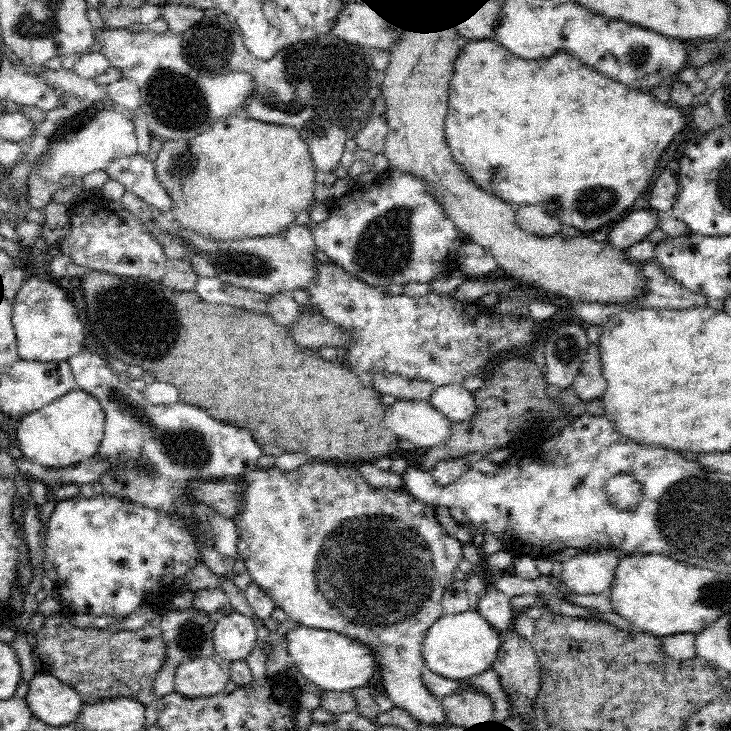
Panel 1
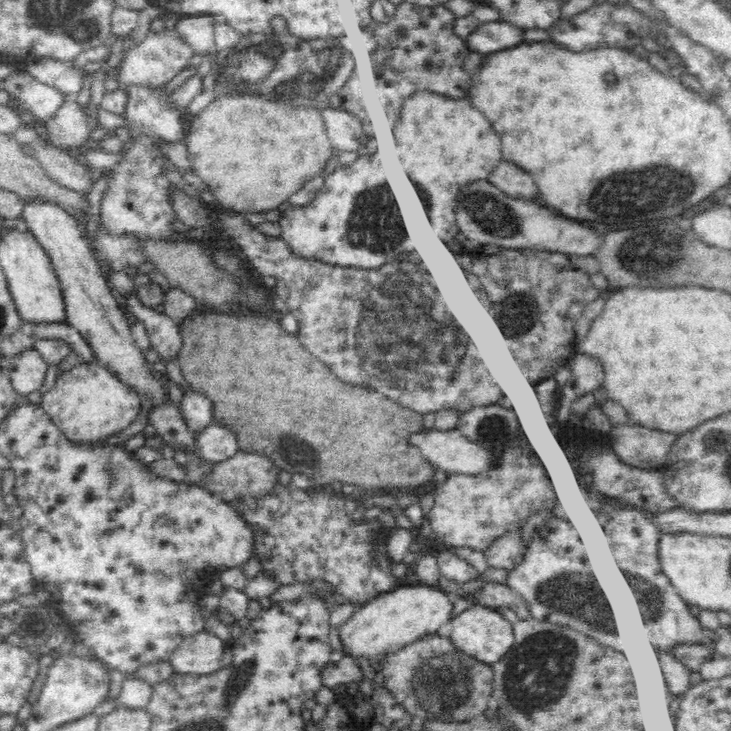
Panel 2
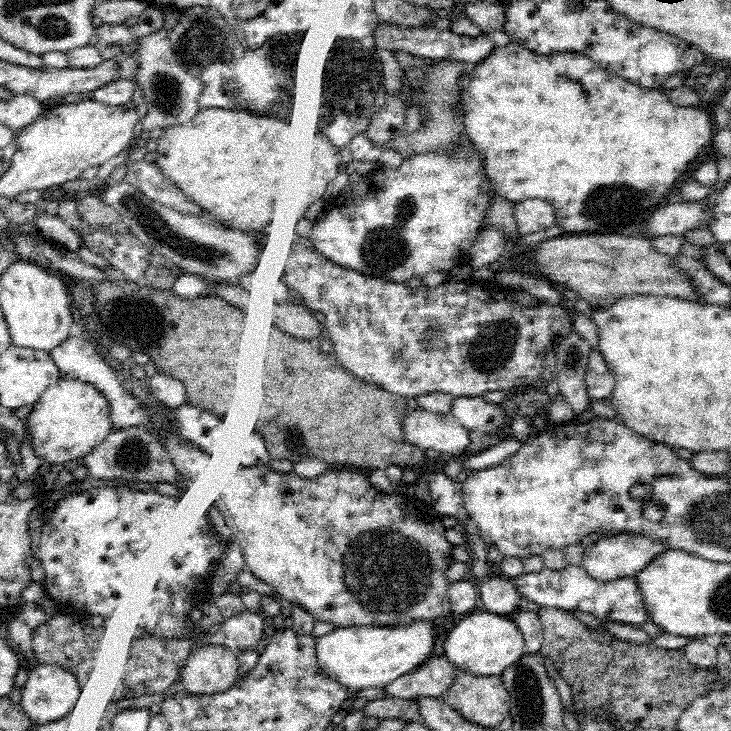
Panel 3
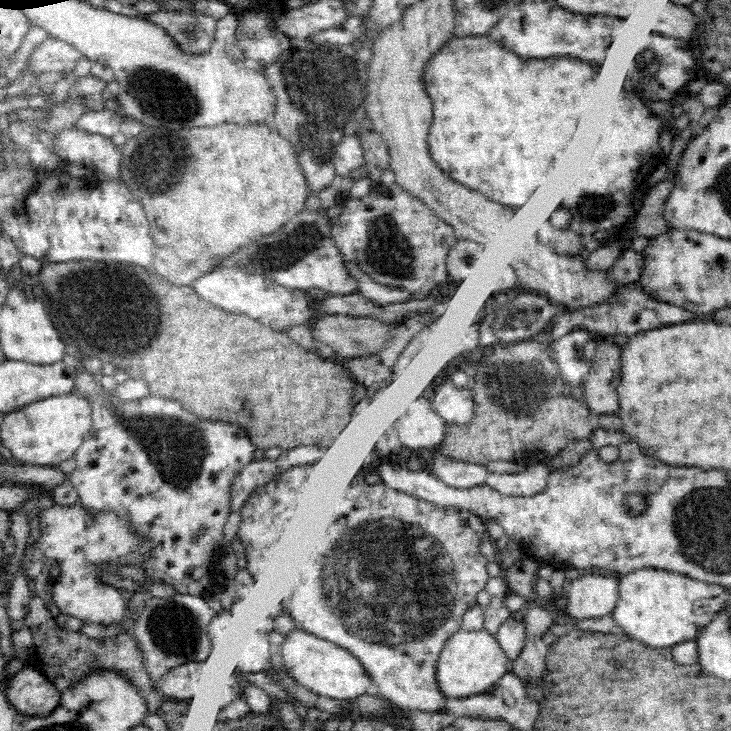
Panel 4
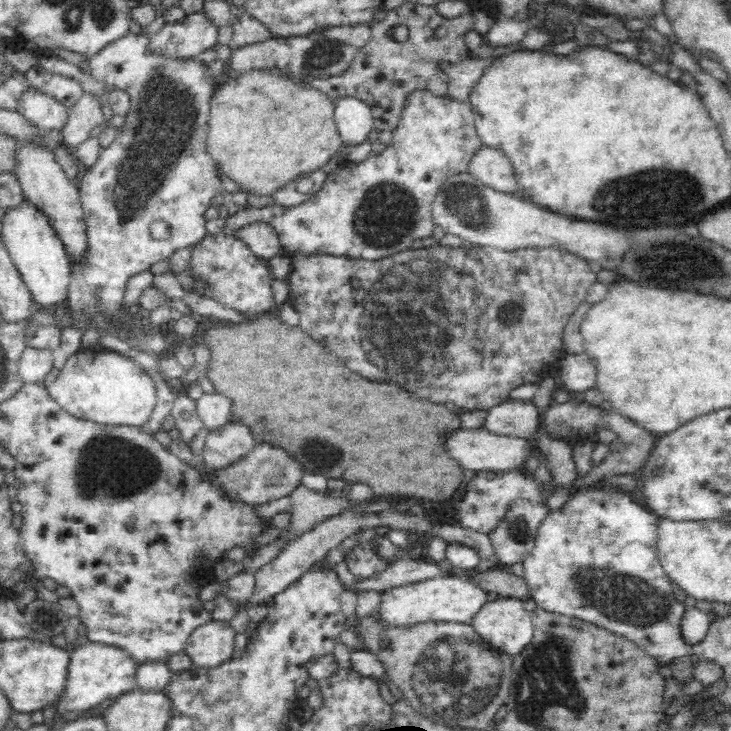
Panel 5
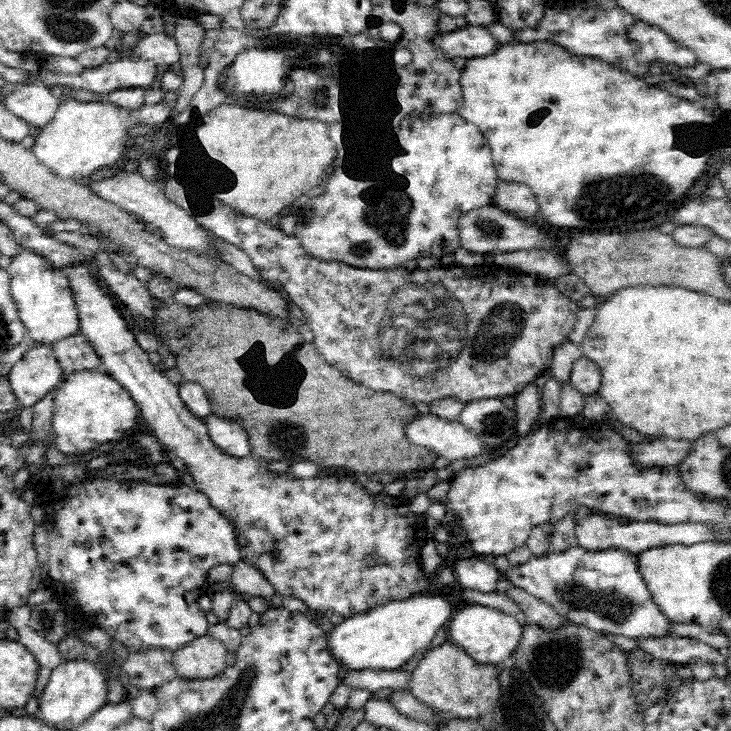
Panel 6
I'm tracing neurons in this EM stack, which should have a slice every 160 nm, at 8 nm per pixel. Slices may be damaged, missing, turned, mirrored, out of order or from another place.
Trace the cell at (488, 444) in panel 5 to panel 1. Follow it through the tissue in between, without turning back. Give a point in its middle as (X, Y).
(418, 422)

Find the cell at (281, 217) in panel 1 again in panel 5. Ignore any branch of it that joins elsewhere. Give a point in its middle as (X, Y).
(263, 132)

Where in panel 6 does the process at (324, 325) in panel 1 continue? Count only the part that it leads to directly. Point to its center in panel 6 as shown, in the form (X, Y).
(215, 280)

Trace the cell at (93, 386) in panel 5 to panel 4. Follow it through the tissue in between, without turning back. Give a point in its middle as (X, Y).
(47, 434)

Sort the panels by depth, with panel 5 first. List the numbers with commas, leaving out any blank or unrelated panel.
5, 2, 6, 3, 1, 4

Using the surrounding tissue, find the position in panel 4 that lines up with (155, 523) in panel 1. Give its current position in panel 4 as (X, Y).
(145, 517)

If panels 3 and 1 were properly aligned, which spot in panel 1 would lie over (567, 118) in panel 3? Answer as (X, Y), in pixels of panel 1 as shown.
(554, 113)

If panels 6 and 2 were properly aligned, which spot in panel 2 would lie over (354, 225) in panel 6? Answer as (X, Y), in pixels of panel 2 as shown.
(347, 228)

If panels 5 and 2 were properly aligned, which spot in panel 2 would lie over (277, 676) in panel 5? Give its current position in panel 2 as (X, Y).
(271, 678)

